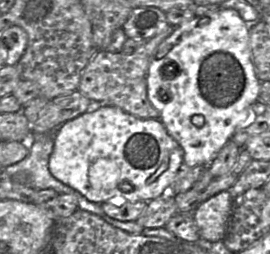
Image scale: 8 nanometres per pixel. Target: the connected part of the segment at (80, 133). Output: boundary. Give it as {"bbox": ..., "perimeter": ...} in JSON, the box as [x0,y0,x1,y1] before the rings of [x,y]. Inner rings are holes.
{"bbox":[49,105,184,204],"perimeter":[[[112,105],[90,109],[63,123],[56,129],[53,140],[54,149],[49,159],[51,174],[89,201],[100,204],[116,196],[131,202],[157,199],[169,192],[184,164],[183,149],[168,134],[160,119],[138,118]],[[99,158],[112,159],[120,168],[119,185],[112,190],[96,190],[89,182],[89,167]],[[123,181],[128,181],[132,190],[122,190]]]}

